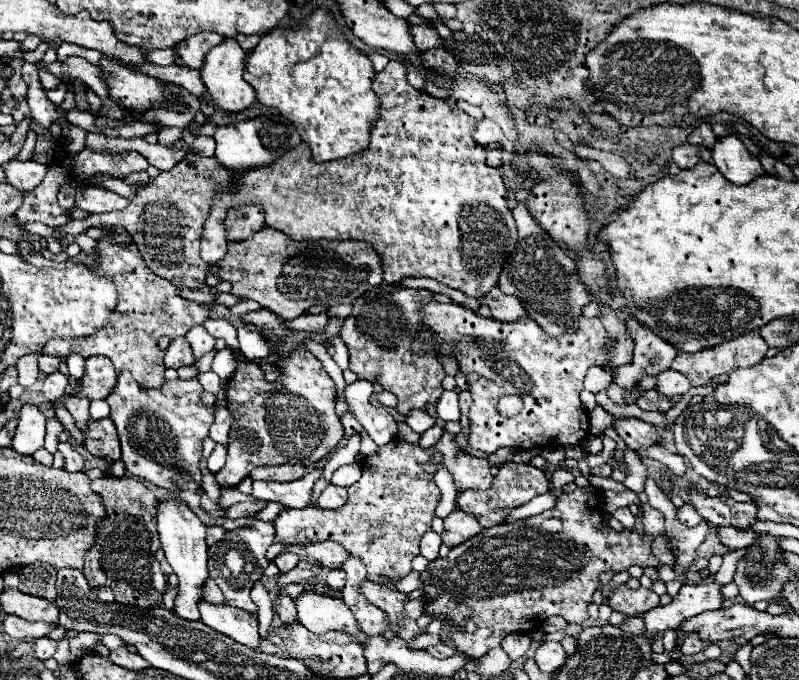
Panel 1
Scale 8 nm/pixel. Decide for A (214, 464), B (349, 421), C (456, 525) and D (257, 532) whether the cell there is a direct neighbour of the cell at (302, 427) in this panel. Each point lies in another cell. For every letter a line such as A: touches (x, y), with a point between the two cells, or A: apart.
A: touches (225, 459)
B: touches (343, 428)
C: apart
D: apart

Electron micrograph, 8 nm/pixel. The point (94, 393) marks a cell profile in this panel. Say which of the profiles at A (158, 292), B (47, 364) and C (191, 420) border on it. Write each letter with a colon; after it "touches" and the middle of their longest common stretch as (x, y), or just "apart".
A: touches (104, 356)
B: apart
C: touches (113, 388)

